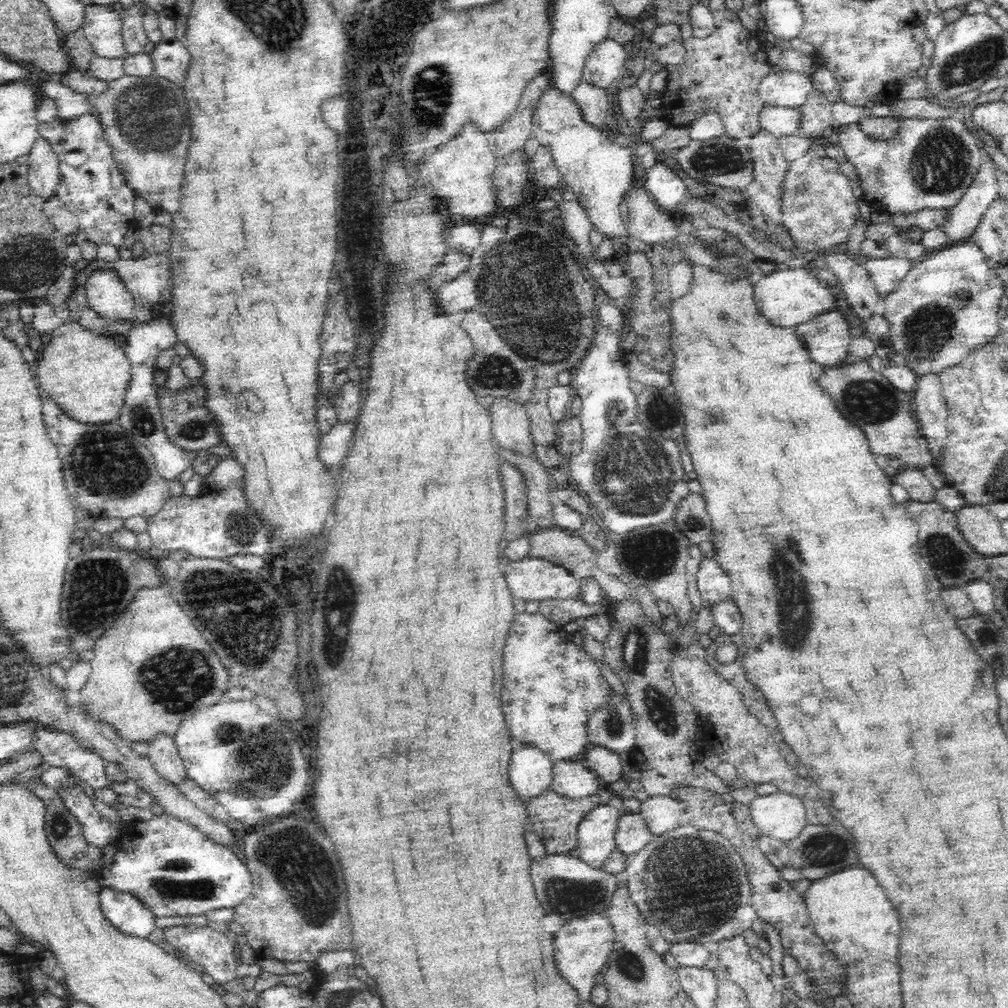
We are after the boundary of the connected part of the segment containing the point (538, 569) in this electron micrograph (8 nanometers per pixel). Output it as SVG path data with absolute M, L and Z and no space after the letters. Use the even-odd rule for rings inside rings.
M523 557L520 560L510 561L506 566L506 583L512 599L525 602L542 602L544 600L580 599L580 582L568 569L562 568L550 560L538 557Z

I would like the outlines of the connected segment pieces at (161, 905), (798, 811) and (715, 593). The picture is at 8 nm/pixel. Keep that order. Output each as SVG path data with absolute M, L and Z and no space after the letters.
M156 814L144 820L144 836L121 834L115 843L116 853L108 868L99 869L97 881L104 889L129 892L150 908L156 916L188 916L206 914L217 908L232 908L240 904L252 890L250 871L241 855L216 844L188 821L169 814Z
M780 790L770 796L758 795L749 807L760 834L786 844L795 840L808 825L802 799Z
M702 558L699 571L693 580L697 583L701 600L712 605L731 596L731 579L713 558Z

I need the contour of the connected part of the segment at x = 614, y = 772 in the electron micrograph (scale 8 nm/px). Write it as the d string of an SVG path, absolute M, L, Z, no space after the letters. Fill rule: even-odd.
M590 744L582 754L582 760L589 769L598 773L598 778L602 782L615 782L623 774L620 754L610 748Z

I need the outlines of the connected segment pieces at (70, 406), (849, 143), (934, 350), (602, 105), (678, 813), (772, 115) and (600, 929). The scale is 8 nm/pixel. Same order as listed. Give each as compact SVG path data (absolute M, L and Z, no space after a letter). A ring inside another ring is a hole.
M73 319L63 322L53 330L46 347L40 349L34 368L36 382L44 390L40 394L48 394L70 418L82 424L98 424L115 421L120 416L124 392L131 378L131 365L123 347L116 344L113 337L90 332Z
M961 116L953 118L910 118L902 120L890 140L871 140L858 128L858 124L835 127L839 132L840 141L838 147L848 157L848 162L854 164L858 174L868 210L875 212L898 214L898 212L918 212L923 208L947 209L954 206L967 188L972 186L978 168L982 166L983 150L979 140L972 134L971 129Z
M969 239L950 244L950 246L942 248L942 250L933 251L924 258L914 262L913 267L908 271L904 280L900 282L898 288L885 296L885 313L883 316L886 318L887 326L889 327L887 339L890 342L890 350L896 355L898 362L905 365L908 369L913 370L919 377L928 373L940 375L945 370L955 368L967 360L968 356L970 356L970 352L976 351L978 348L988 346L989 344L992 344L992 342L997 341L994 339L994 336L1000 334L998 331L1000 330L998 309L1000 308L1000 298L1002 298L1002 296L1005 296L1004 283L998 278L994 266L986 262L982 252L979 251L979 248L973 246L973 244L969 242Z
M583 78L578 82L578 86L574 88L571 95L573 100L580 106L584 119L598 127L598 129L602 129L607 113L612 109L605 90Z
M649 795L641 802L640 814L655 836L660 836L684 822L683 802L668 795Z
M764 106L758 114L761 130L775 136L776 139L798 134L799 108Z
M591 912L570 920L562 928L562 932L558 932L558 936L554 938L554 948L556 948L554 960L556 960L558 972L578 992L581 1001L590 999L590 992L596 984L596 976L606 964L614 941L615 934L610 919L598 912Z

